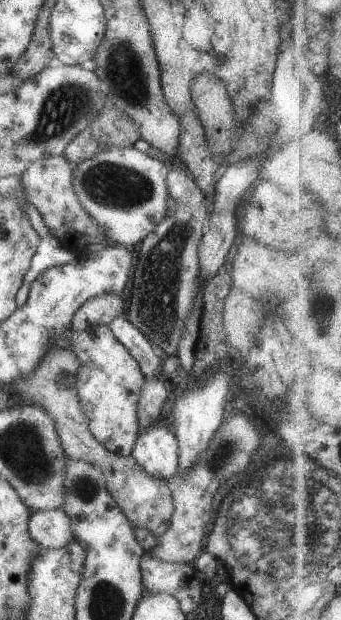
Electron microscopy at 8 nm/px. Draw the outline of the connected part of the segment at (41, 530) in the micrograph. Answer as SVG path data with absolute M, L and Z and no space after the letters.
M60 508L48 511L34 510L27 521L29 536L40 547L58 549L72 541L69 517Z

